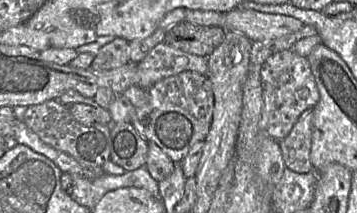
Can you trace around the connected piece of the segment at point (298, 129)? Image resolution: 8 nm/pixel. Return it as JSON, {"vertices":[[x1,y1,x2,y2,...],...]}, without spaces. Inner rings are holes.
{"vertices":[[312,109,305,110,290,133,279,141,286,168,297,173,313,171,310,160,312,141]]}

